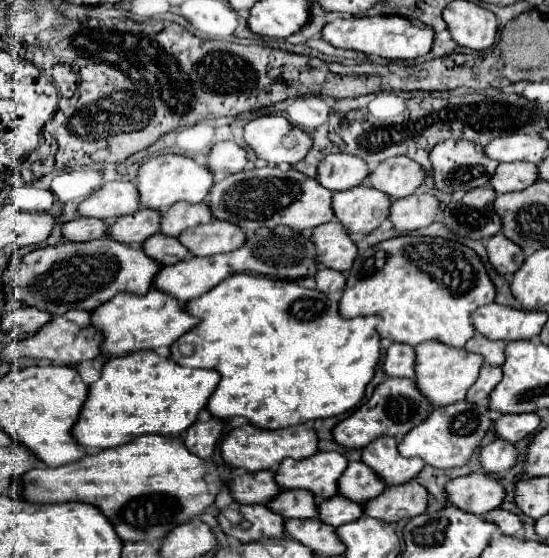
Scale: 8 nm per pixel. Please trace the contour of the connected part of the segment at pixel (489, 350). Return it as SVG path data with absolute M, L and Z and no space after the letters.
M472 337L466 345L464 345L464 349L466 351L470 351L470 353L478 353L478 355L482 355L482 359L484 359L484 363L486 365L492 365L492 367L496 367L496 365L502 365L502 361L504 361L504 343L502 341L490 341L490 339L486 339L486 337Z

